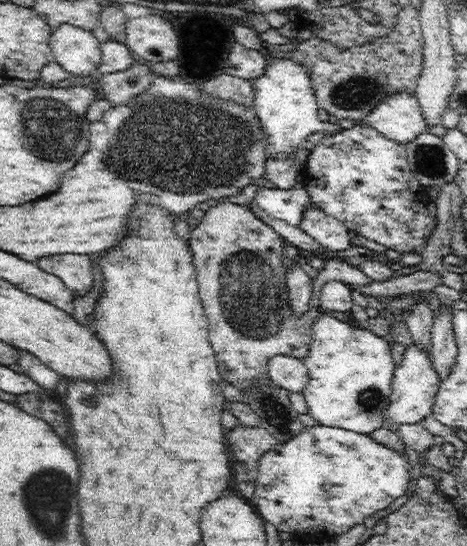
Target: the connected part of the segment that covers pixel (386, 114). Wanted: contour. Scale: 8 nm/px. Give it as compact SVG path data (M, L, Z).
M397 88L373 106L365 118L383 136L405 144L427 131L427 117L413 92Z

